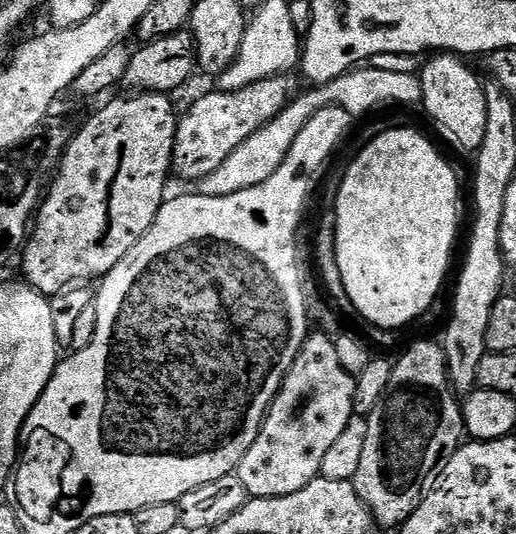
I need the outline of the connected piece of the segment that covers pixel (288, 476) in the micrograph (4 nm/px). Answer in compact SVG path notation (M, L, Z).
M314 331L306 339L300 354L295 358L287 378L281 384L281 389L265 411L265 420L261 424L255 442L243 454L237 465L236 476L249 491L250 497L283 498L283 494L295 494L295 490L303 490L307 482L316 480L321 475L323 458L327 450L343 434L347 422L354 416L353 395L355 394L355 378L343 370L339 362L339 354L335 354L336 339L325 332Z

